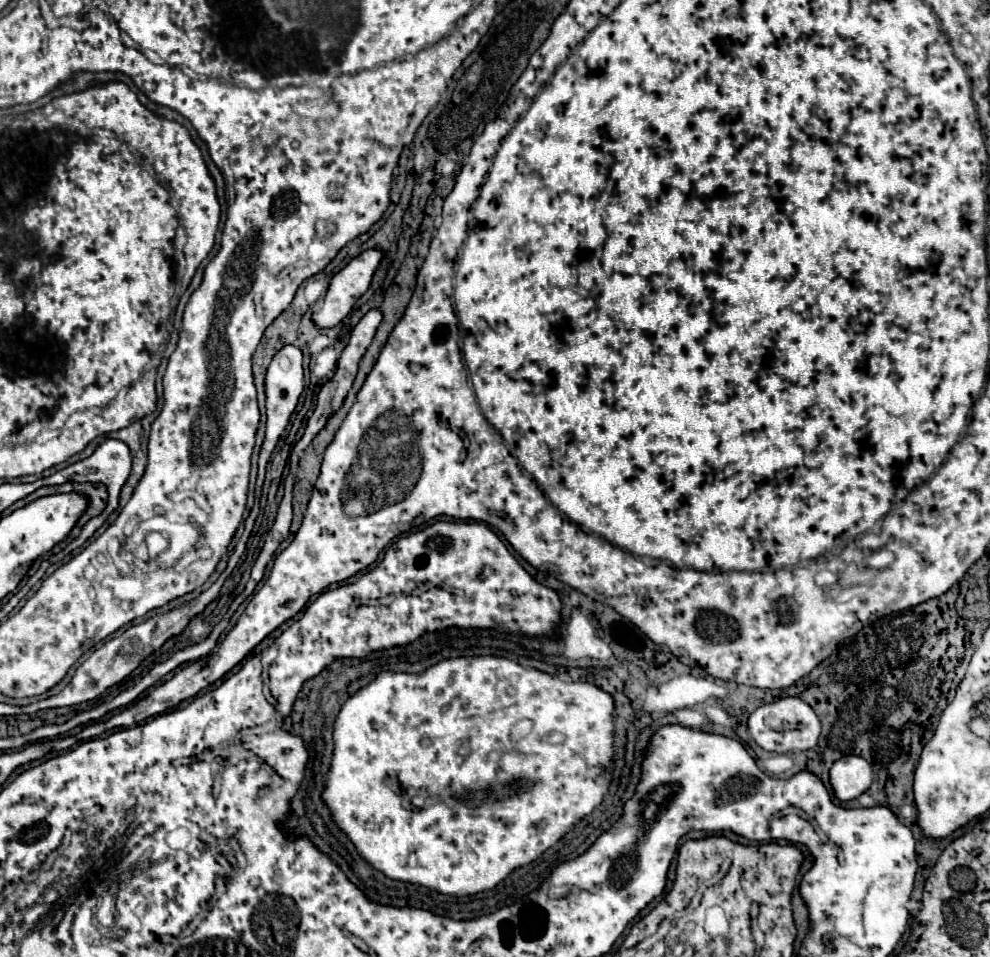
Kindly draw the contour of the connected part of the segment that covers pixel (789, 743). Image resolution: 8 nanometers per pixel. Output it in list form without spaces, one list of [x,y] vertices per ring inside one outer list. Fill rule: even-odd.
[[[784,697],[776,703],[764,705],[756,709],[748,719],[748,731],[752,739],[766,751],[774,753],[786,753],[792,749],[806,751],[818,745],[820,738],[820,720],[816,713],[798,697]]]

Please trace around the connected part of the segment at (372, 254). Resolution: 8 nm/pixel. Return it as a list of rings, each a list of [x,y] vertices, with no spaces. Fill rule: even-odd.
[[[376,247],[362,251],[332,277],[320,311],[312,315],[316,327],[334,327],[352,311],[354,303],[370,287],[372,275],[378,269],[382,257],[382,251]]]

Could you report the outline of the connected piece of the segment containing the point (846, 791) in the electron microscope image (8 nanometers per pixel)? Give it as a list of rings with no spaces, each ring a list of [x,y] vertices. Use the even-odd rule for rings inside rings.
[[[846,755],[834,761],[830,769],[830,783],[834,795],[840,801],[850,801],[860,797],[872,783],[872,767],[864,757]]]

